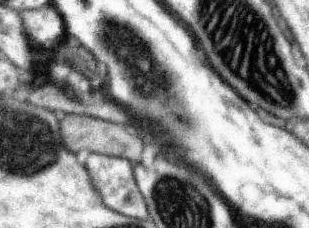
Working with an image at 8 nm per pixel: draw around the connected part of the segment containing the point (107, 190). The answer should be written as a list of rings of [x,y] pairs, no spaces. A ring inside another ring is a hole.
[[[88,152],[85,158],[85,166],[88,166],[91,178],[93,178],[93,186],[98,188],[101,198],[107,206],[148,206],[137,184],[132,161],[129,162],[125,157]]]

